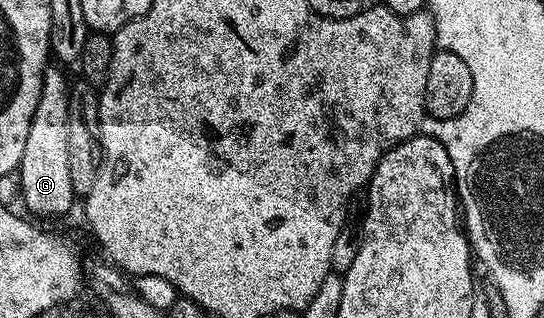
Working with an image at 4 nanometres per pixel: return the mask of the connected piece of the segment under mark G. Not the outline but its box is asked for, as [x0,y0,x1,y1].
[19,65,75,215]

